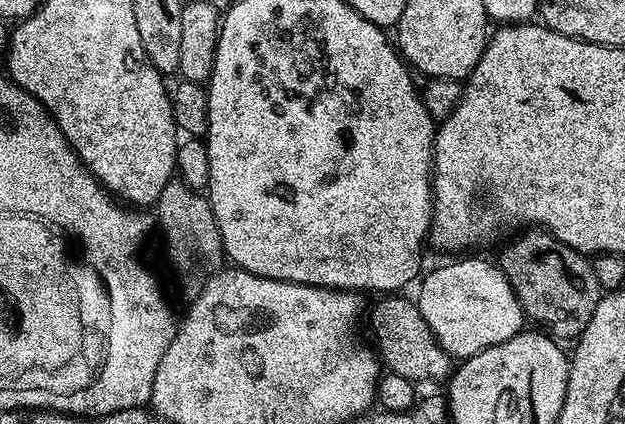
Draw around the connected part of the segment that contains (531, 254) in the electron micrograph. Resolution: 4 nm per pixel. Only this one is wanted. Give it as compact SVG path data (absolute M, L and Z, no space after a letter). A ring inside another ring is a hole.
M529 227L524 230L522 237L517 237L501 253L499 267L505 272L505 278L511 283L515 295L521 304L521 312L525 314L530 322L534 321L534 326L540 327L554 339L570 337L576 339L581 332L591 323L591 315L595 315L595 307L601 302L603 290L599 279L595 279L593 262L586 254L575 251L567 247L559 239L555 239L551 234L546 233L540 227ZM545 309L553 309L549 317L545 317Z

